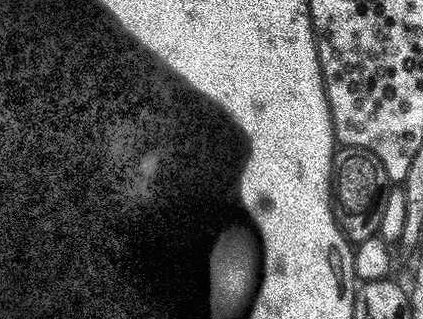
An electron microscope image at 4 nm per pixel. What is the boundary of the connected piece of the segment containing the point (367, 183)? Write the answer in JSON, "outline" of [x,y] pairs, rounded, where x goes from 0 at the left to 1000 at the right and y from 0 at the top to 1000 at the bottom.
{"outline":[[[837,458],[801,467],[790,489],[792,536],[785,549],[785,646],[794,661],[794,693],[830,765],[844,765],[894,734],[898,636],[917,596],[917,561],[903,505],[870,470],[844,470]]]}

